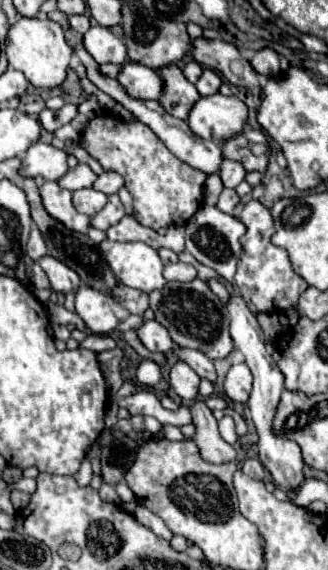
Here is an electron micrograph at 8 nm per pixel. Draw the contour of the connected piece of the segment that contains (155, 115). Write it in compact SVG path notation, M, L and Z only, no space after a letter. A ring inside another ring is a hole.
M73 38L69 44L75 48L75 52L79 54L81 62L85 64L87 74L89 74L89 80L91 80L99 90L103 90L105 94L109 94L115 102L119 102L123 108L127 108L129 112L133 112L143 124L147 124L179 160L187 162L189 166L197 168L197 170L203 170L205 174L213 174L213 172L219 170L219 164L221 164L221 160L223 160L223 154L221 154L221 148L219 148L217 142L213 142L213 140L201 140L201 136L197 136L197 134L191 132L191 128L187 126L187 122L169 116L169 114L159 106L159 102L155 102L155 100L133 100L133 98L125 92L125 88L121 88L121 84L119 84L117 80L107 78L107 76L103 76L103 74L99 72L97 62L87 54L87 50L85 50L83 44L81 44L81 38Z

